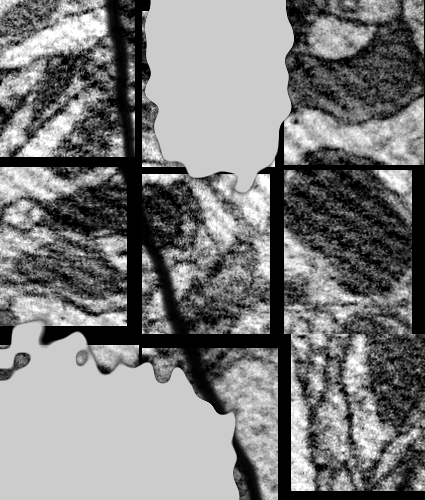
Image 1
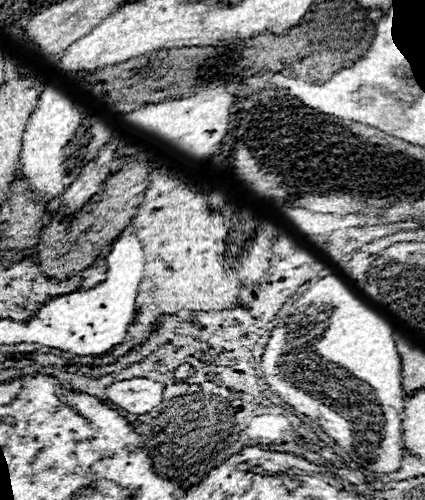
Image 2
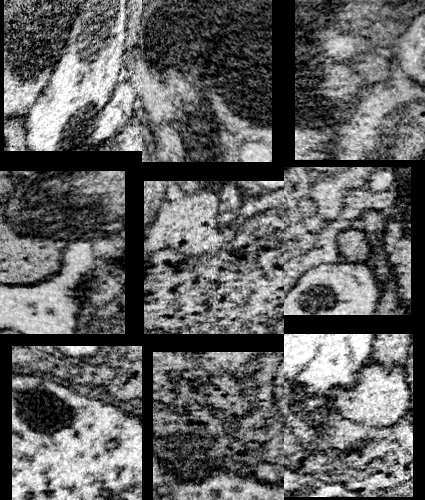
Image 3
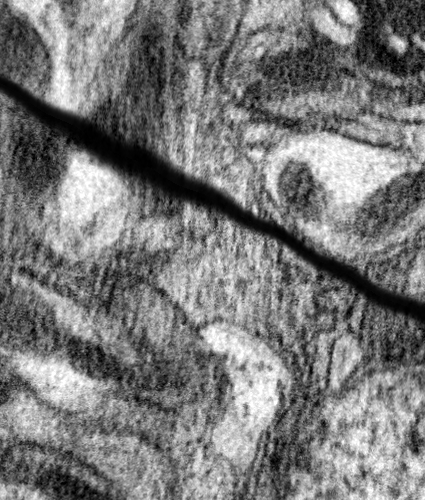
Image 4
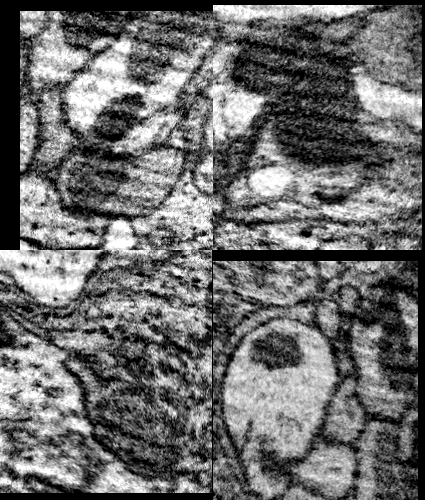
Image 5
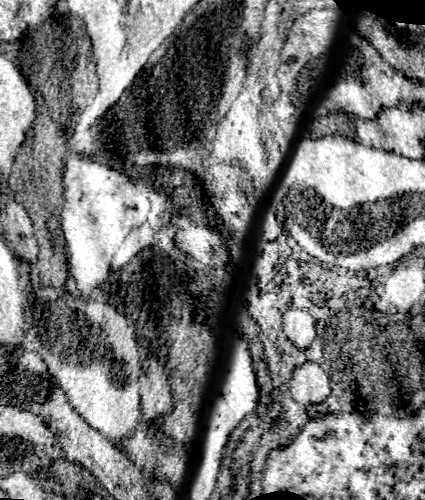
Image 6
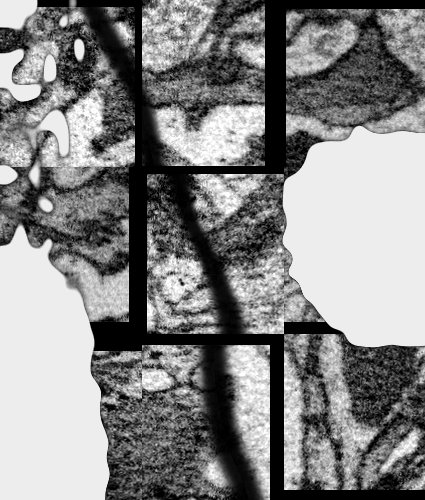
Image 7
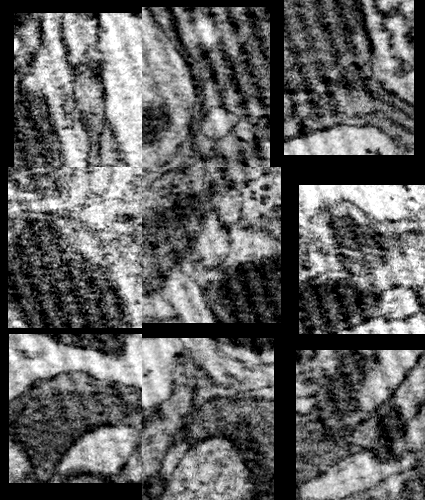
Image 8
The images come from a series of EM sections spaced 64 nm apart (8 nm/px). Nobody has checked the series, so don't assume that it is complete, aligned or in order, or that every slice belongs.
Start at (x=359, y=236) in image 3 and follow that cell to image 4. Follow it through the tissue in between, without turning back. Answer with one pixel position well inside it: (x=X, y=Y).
(x=262, y=132)

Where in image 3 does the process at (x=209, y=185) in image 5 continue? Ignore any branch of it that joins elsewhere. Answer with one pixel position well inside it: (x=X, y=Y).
(x=170, y=146)

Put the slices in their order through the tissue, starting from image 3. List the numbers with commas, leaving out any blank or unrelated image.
3, 5, 4, 2, 6, 7, 8, 1

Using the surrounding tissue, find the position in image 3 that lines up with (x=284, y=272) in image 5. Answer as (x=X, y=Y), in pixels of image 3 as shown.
(x=293, y=225)

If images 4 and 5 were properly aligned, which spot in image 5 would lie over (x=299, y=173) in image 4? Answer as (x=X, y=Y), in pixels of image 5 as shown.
(x=283, y=356)

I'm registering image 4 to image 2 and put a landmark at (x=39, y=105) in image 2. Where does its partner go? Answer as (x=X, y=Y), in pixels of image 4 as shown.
(x=44, y=391)

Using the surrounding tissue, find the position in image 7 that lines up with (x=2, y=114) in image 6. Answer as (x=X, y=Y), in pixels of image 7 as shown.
(x=303, y=40)

